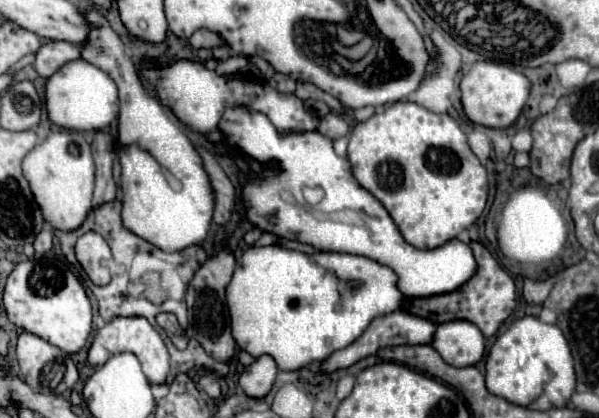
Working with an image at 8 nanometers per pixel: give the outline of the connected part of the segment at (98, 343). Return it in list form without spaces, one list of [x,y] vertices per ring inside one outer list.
[[[116,317],[114,321],[106,323],[96,339],[92,341],[92,347],[88,351],[88,361],[90,365],[98,367],[98,365],[104,365],[112,355],[116,353],[134,353],[138,357],[138,361],[142,363],[142,371],[148,379],[150,385],[164,385],[166,377],[168,377],[168,371],[170,371],[170,355],[168,355],[168,349],[162,341],[162,337],[156,333],[156,329],[144,319],[144,317]]]

